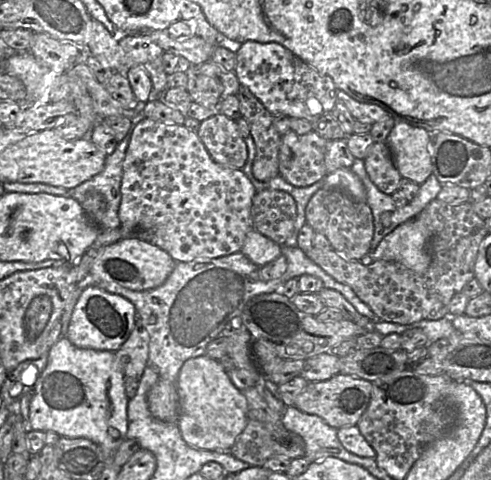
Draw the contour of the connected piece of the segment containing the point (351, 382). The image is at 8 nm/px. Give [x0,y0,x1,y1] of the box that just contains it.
[294,373,372,430]

